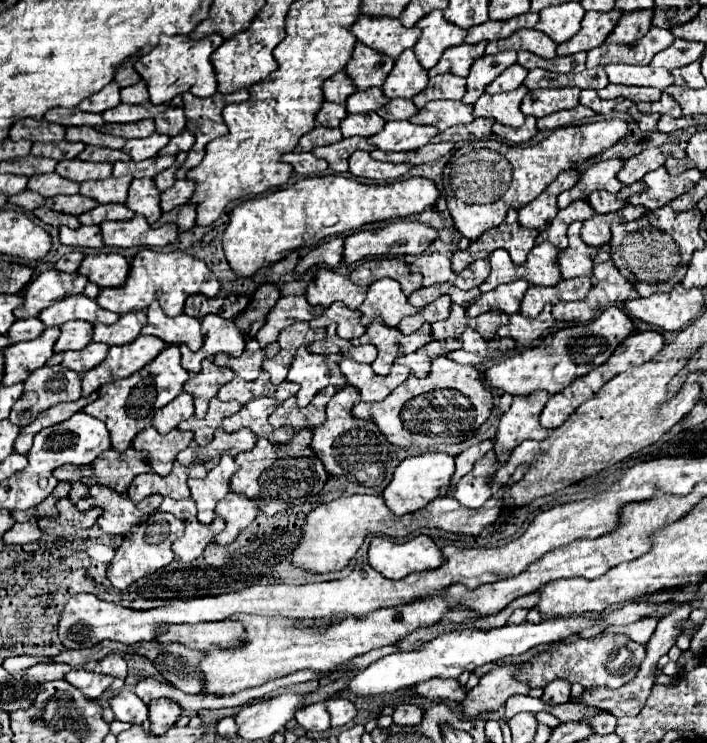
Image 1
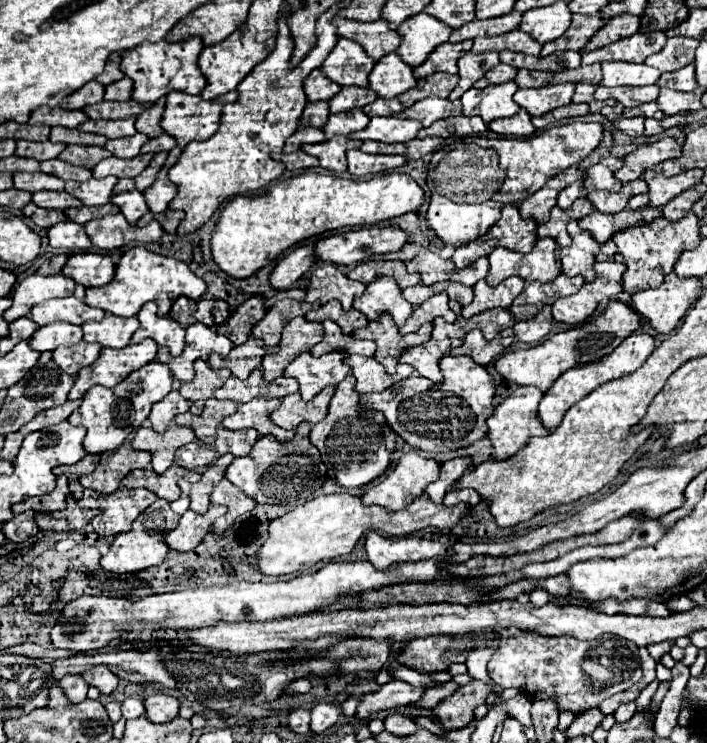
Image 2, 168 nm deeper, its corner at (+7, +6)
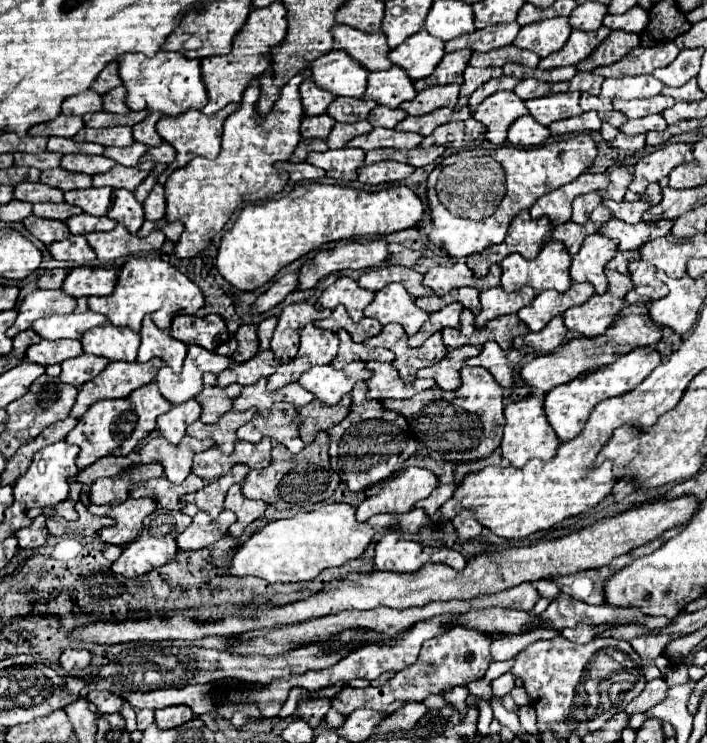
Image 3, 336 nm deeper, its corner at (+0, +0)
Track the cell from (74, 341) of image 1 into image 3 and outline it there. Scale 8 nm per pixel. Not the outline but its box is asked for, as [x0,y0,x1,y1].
[25,340,83,366]

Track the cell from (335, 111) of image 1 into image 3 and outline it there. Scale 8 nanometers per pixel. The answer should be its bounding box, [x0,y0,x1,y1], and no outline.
[301,114,335,138]

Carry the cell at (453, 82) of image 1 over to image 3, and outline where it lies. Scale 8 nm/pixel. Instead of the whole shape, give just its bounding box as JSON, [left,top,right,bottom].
[399,84,459,116]

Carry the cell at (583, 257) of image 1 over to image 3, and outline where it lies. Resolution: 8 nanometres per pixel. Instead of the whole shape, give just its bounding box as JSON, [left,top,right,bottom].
[571,234,617,294]

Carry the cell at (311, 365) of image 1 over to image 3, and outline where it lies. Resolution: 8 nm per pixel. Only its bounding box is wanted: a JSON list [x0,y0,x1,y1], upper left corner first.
[299,362,371,406]

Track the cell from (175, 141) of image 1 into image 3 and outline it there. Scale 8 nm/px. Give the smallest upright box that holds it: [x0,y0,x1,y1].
[141,142,175,164]

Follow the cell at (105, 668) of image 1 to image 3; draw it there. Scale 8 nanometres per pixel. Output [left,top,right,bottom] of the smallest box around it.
[87,690,123,716]

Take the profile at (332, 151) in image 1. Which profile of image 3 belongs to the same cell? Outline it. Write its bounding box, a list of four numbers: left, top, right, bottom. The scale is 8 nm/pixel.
[307,148,365,182]

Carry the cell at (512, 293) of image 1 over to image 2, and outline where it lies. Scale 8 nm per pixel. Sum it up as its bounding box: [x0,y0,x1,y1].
[462,276,526,318]

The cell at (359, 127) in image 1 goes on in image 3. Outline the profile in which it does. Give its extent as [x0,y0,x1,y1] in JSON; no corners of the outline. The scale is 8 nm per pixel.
[327,120,373,148]

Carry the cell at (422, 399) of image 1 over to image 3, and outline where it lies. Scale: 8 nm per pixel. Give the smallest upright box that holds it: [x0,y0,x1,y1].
[385,366,503,462]

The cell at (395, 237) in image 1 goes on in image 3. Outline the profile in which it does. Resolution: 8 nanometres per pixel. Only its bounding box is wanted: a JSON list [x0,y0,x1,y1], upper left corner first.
[297,240,389,290]

